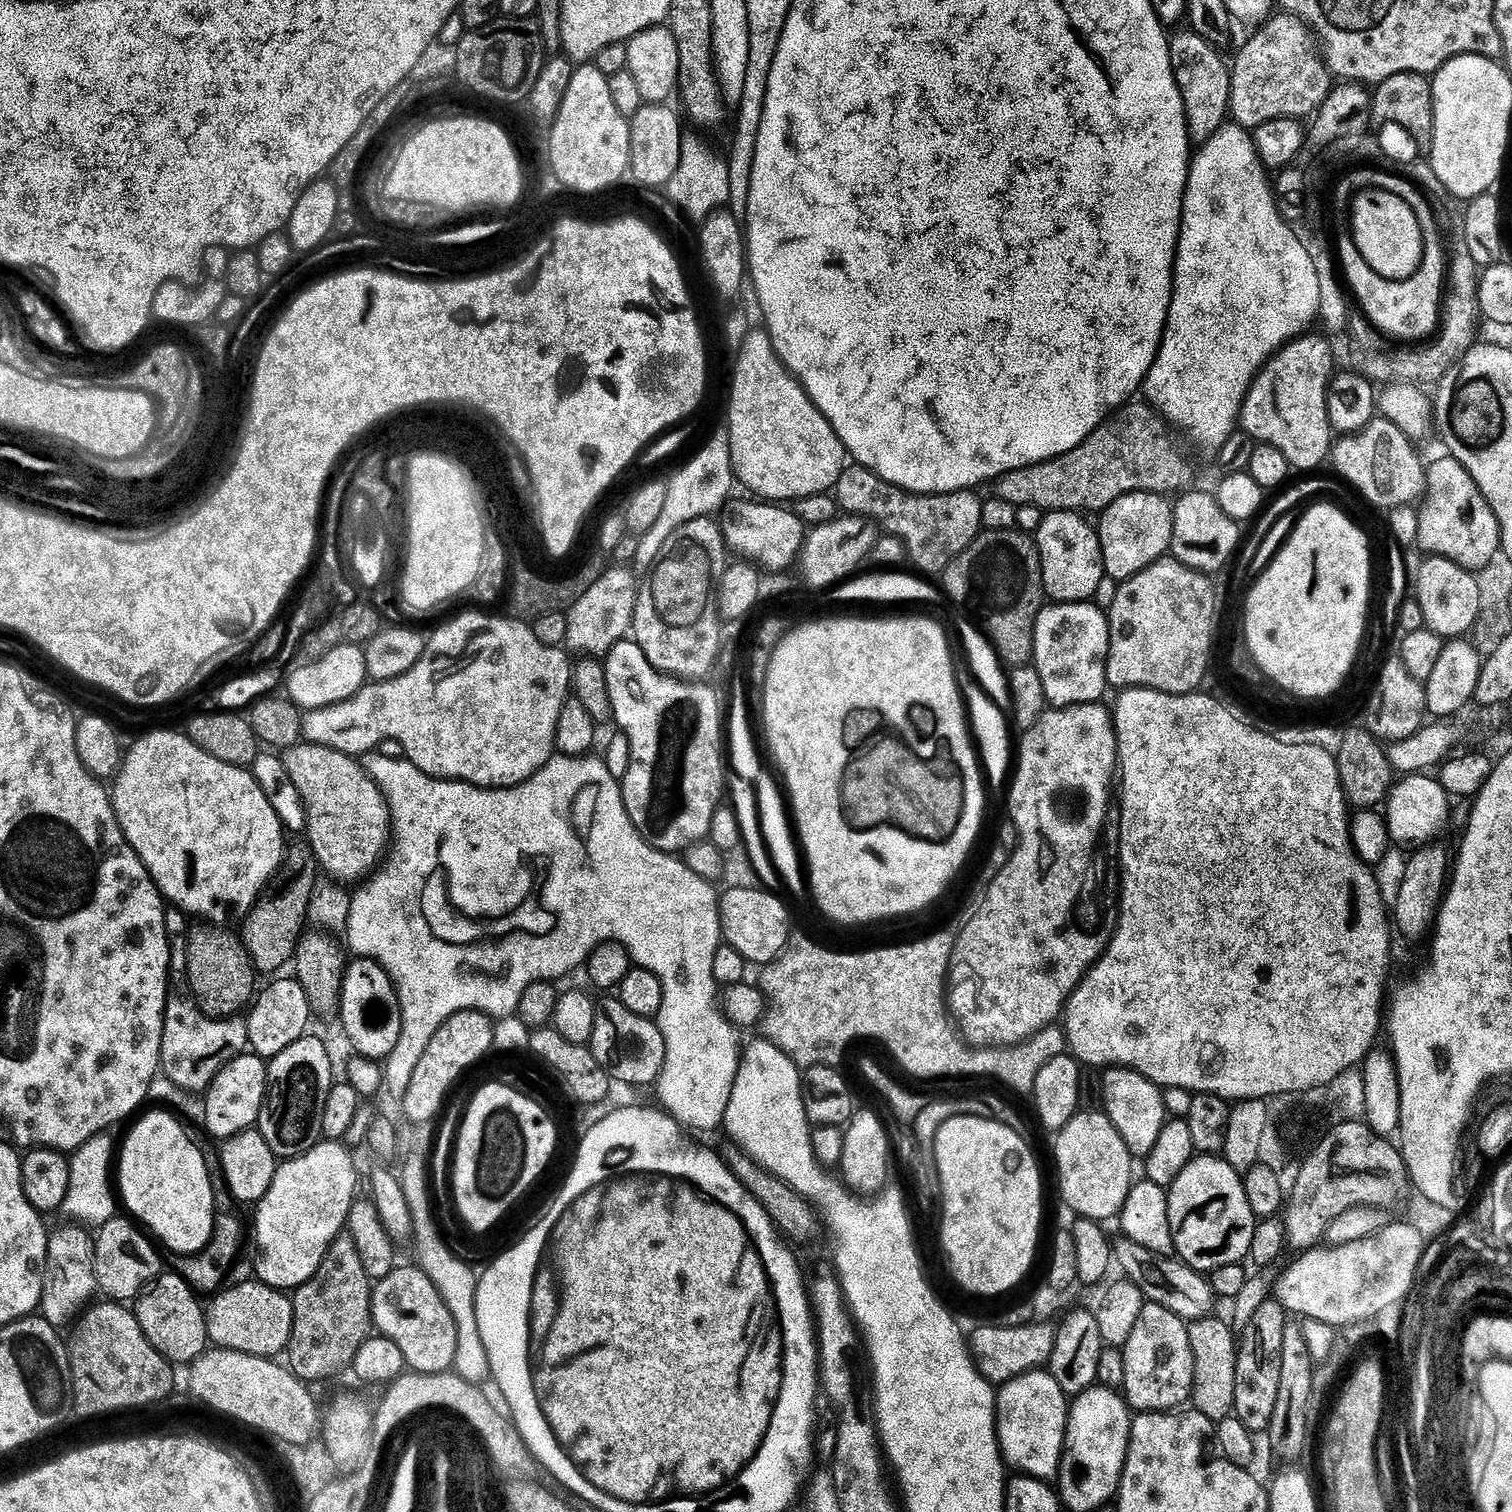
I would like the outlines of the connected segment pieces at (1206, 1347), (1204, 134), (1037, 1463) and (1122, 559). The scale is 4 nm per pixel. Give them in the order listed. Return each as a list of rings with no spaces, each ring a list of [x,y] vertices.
[[[1216,1314],[1203,1316],[1200,1320],[1193,1320],[1188,1324],[1190,1344],[1194,1354],[1194,1386],[1192,1387],[1191,1403],[1194,1405],[1195,1411],[1202,1413],[1204,1417],[1213,1422],[1221,1422],[1235,1413],[1237,1394],[1236,1361],[1238,1353],[1236,1353],[1236,1340],[1238,1344],[1238,1336],[1237,1333],[1236,1336],[1232,1333],[1233,1325],[1228,1320],[1229,1325],[1226,1321],[1219,1320],[1218,1316]]]
[[[1195,30],[1180,32],[1171,37],[1172,65],[1180,93],[1184,99],[1184,109],[1188,115],[1188,130],[1196,142],[1208,140],[1229,119],[1229,104],[1232,92],[1230,64],[1224,61],[1221,49],[1215,48]]]
[[[1048,1370],[1026,1372],[999,1385],[996,1393],[996,1433],[1000,1455],[1009,1469],[1033,1476],[1035,1480],[1052,1482],[1060,1475],[1064,1443],[1068,1430],[1070,1397]]]
[[[1136,491],[1116,499],[1101,512],[1096,529],[1102,546],[1105,575],[1110,580],[1129,580],[1169,553],[1173,545],[1173,510],[1171,499],[1163,493]]]

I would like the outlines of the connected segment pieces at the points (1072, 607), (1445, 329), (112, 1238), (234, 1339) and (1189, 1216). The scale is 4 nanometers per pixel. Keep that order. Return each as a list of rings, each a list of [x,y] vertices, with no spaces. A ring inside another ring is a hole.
[[[1052,602],[1038,614],[1032,658],[1049,705],[1067,708],[1069,704],[1093,704],[1103,701],[1104,691],[1109,691],[1110,626],[1105,609],[1094,605]]]
[[[1472,306],[1472,316],[1470,314],[1462,314],[1462,316],[1456,316],[1458,318],[1458,322],[1454,320],[1452,322],[1452,326],[1450,326],[1450,320],[1442,320],[1437,338],[1438,340],[1432,343],[1430,346],[1426,348],[1418,348],[1422,346],[1416,346],[1416,348],[1412,351],[1410,350],[1400,350],[1398,348],[1392,350],[1390,347],[1386,346],[1380,339],[1382,339],[1381,333],[1376,330],[1376,328],[1372,325],[1372,323],[1367,319],[1362,313],[1362,311],[1358,308],[1351,309],[1349,311],[1349,328],[1348,334],[1349,338],[1352,342],[1352,352],[1354,358],[1354,370],[1359,373],[1361,376],[1366,377],[1368,380],[1373,382],[1381,382],[1380,380],[1386,380],[1385,382],[1391,381],[1392,377],[1402,376],[1401,378],[1410,378],[1416,379],[1421,383],[1427,384],[1426,382],[1436,382],[1442,379],[1448,372],[1448,370],[1452,367],[1455,369],[1472,351],[1472,348],[1475,343],[1477,343],[1478,336],[1476,336],[1476,332],[1479,328],[1479,324],[1482,318],[1482,313],[1480,311],[1480,306]]]
[[[113,1218],[99,1225],[98,1235],[95,1237],[96,1261],[94,1268],[97,1272],[99,1291],[103,1294],[105,1292],[108,1295],[105,1297],[109,1301],[132,1302],[149,1285],[160,1279],[162,1269],[160,1269],[160,1256],[156,1253],[157,1245],[131,1219],[128,1219],[129,1221],[120,1219]]]
[[[251,1278],[245,1284],[225,1287],[211,1297],[212,1305],[206,1308],[208,1339],[217,1348],[234,1350],[251,1356],[276,1358],[287,1349],[292,1337],[294,1306],[291,1295],[269,1284]]]
[[[1216,1154],[1197,1155],[1167,1189],[1168,1217],[1174,1252],[1195,1270],[1212,1273],[1216,1267],[1249,1259],[1258,1218],[1250,1206],[1241,1173]]]

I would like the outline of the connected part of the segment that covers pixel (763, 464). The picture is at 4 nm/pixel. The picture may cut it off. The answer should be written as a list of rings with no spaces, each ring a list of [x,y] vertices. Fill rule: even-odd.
[[[749,331],[738,350],[736,369],[732,372],[732,401],[728,404],[726,436],[726,443],[732,451],[735,479],[739,483],[741,480],[753,492],[753,497],[764,502],[795,502],[810,495],[831,493],[846,467],[846,449],[832,423],[817,408],[804,385],[788,371],[784,361],[774,352],[767,331]]]

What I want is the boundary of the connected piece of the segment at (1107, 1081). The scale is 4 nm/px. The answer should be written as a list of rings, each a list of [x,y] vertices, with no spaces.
[[[1112,1066],[1104,1076],[1103,1111],[1114,1122],[1118,1134],[1126,1142],[1133,1157],[1146,1158],[1150,1150],[1154,1150],[1154,1142],[1158,1142],[1158,1134],[1162,1134],[1166,1123],[1164,1092],[1153,1080],[1147,1080],[1135,1068]]]

